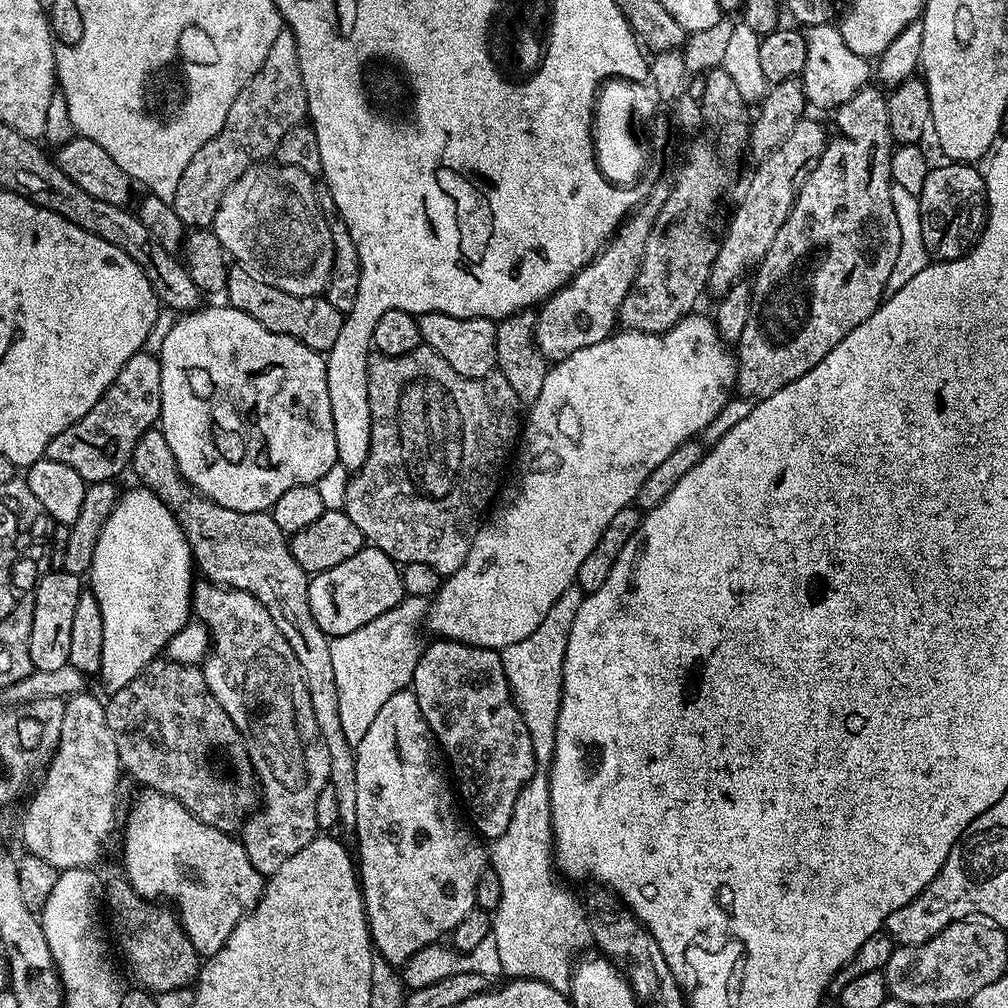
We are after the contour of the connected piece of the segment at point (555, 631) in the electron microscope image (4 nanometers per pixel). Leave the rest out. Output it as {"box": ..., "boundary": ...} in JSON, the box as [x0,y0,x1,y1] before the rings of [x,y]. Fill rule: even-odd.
{"box":[490,586,592,993],"boundary":[[[579,586],[567,588],[562,598],[550,606],[550,614],[542,618],[542,626],[530,638],[499,649],[512,701],[522,714],[522,722],[526,722],[526,730],[530,730],[536,770],[530,774],[530,782],[526,782],[522,794],[518,794],[518,802],[514,802],[506,834],[490,844],[490,867],[502,885],[502,902],[492,916],[492,937],[498,942],[498,958],[505,977],[546,982],[546,986],[554,986],[554,990],[563,993],[572,987],[572,955],[589,947],[592,935],[583,903],[560,885],[562,880],[554,863],[548,770],[556,745],[566,642],[570,626],[574,626],[574,614],[578,614],[585,595]]]}

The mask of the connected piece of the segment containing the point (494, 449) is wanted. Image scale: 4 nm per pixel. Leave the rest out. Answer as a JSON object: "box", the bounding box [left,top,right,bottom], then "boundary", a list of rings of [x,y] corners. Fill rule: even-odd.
{"box":[343,347,522,578],"boundary":[[[426,347],[410,350],[410,354],[401,356],[373,355],[368,370],[368,397],[370,398],[370,410],[372,411],[372,421],[370,422],[370,454],[366,454],[366,462],[356,472],[351,473],[348,485],[346,486],[346,502],[343,511],[362,530],[365,541],[371,547],[382,550],[397,565],[403,566],[410,562],[426,562],[426,566],[434,566],[442,578],[447,578],[455,574],[466,562],[466,554],[470,554],[470,546],[476,537],[490,505],[497,499],[498,489],[501,487],[500,475],[504,472],[504,463],[509,463],[514,449],[522,436],[522,405],[518,394],[514,394],[514,386],[506,382],[498,374],[487,376],[486,378],[462,378],[442,354],[434,354],[434,350]]]}

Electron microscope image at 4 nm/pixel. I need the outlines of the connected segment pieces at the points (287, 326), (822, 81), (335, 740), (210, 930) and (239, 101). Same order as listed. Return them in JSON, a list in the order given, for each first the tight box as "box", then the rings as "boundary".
[{"box":[224,266,345,354],"boundary":[[[239,266],[229,267],[228,281],[224,287],[227,303],[231,307],[242,310],[242,314],[250,314],[254,322],[262,322],[266,330],[274,334],[282,334],[310,346],[310,350],[327,354],[330,346],[334,346],[338,333],[342,330],[345,313],[334,310],[330,302],[319,296],[295,296],[286,294],[286,290],[278,290],[274,286],[266,286],[266,282],[258,282],[251,272]]]},{"box":[802,23,872,111],"boundary":[[[833,23],[809,25],[804,31],[804,37],[807,44],[806,66],[802,73],[804,82],[805,101],[809,107],[814,106],[818,110],[833,111],[839,108],[845,102],[858,92],[858,90],[867,87],[869,76],[872,76],[872,66],[869,59],[865,56],[854,54],[843,41],[840,29]]]},{"box":[130,426,358,829],"boundary":[[[153,426],[138,438],[138,446],[134,446],[130,472],[137,476],[143,487],[150,489],[167,508],[176,515],[176,521],[184,532],[191,546],[193,561],[201,577],[207,578],[211,583],[225,588],[237,588],[249,592],[274,618],[274,626],[282,630],[282,638],[290,642],[290,650],[294,650],[294,658],[298,666],[302,666],[302,674],[306,682],[306,690],[310,694],[310,706],[314,706],[314,722],[318,722],[318,734],[322,734],[322,742],[326,742],[326,754],[330,754],[330,774],[328,783],[338,794],[338,814],[340,824],[355,829],[356,815],[358,814],[358,774],[356,773],[356,753],[354,746],[346,742],[346,734],[342,730],[342,717],[338,715],[338,686],[334,686],[334,661],[330,659],[330,637],[314,622],[314,614],[310,610],[310,594],[308,593],[309,573],[294,562],[292,546],[287,535],[278,529],[271,513],[268,512],[242,512],[230,510],[229,507],[218,506],[213,500],[201,496],[178,470],[178,462],[174,462],[174,453],[166,443],[166,434],[158,426]]]},{"box":[123,793,265,958],"boundary":[[[141,793],[124,824],[123,875],[139,896],[171,905],[201,958],[218,954],[234,926],[260,901],[265,877],[254,870],[235,835],[206,826],[166,794]]]},{"box":[171,26,308,229],"boundary":[[[284,26],[278,38],[274,38],[270,54],[266,54],[266,62],[262,62],[258,74],[254,74],[238,98],[234,98],[222,130],[218,130],[218,134],[190,158],[190,166],[182,170],[171,205],[178,218],[182,218],[185,229],[211,229],[226,190],[252,165],[267,161],[275,153],[278,142],[282,142],[286,130],[305,123],[307,115],[308,99],[302,82],[302,66],[298,62],[298,42]]]}]

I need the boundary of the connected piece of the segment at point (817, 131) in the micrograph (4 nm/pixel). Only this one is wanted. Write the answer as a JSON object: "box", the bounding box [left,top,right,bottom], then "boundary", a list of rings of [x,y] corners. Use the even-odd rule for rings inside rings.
{"box":[707,119,826,294],"boundary":[[[808,119],[797,120],[794,130],[790,130],[790,135],[786,137],[786,142],[782,142],[782,146],[767,153],[763,157],[764,161],[753,170],[752,177],[749,178],[748,185],[745,186],[744,193],[741,194],[740,201],[737,202],[736,209],[732,212],[732,221],[729,222],[724,236],[722,232],[720,249],[714,258],[708,279],[707,291],[709,293],[723,294],[732,289],[734,285],[741,283],[745,279],[744,275],[748,271],[749,275],[759,265],[766,250],[770,250],[770,242],[774,242],[774,234],[778,234],[778,230],[782,230],[782,222],[786,222],[792,209],[792,203],[796,201],[796,196],[800,192],[800,187],[806,182],[806,178],[812,173],[824,153],[826,143],[824,128],[818,121]]]}

